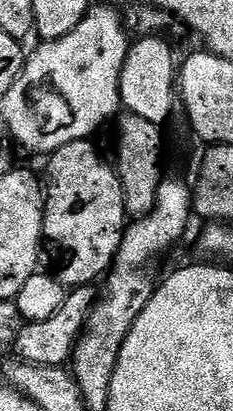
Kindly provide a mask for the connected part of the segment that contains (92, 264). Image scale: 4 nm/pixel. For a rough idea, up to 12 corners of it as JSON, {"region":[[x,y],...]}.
{"region":[[93,139],[44,172],[44,268],[67,290],[114,267],[128,213]]}

